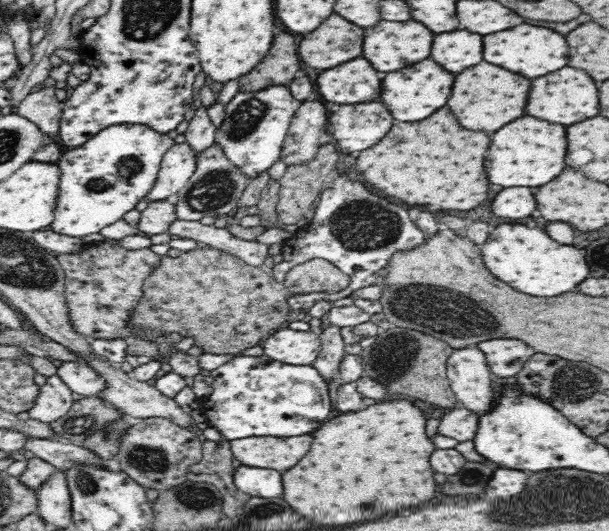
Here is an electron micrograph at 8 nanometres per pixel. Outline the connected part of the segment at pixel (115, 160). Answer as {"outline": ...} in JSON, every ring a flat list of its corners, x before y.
{"outline":[[117,124,101,129,79,147,66,148,56,162,60,167,61,177,51,230,61,235,83,238,123,219,139,202,147,200,149,193,153,191,163,156,172,145,175,145,175,140,169,134,159,133,148,125]]}

